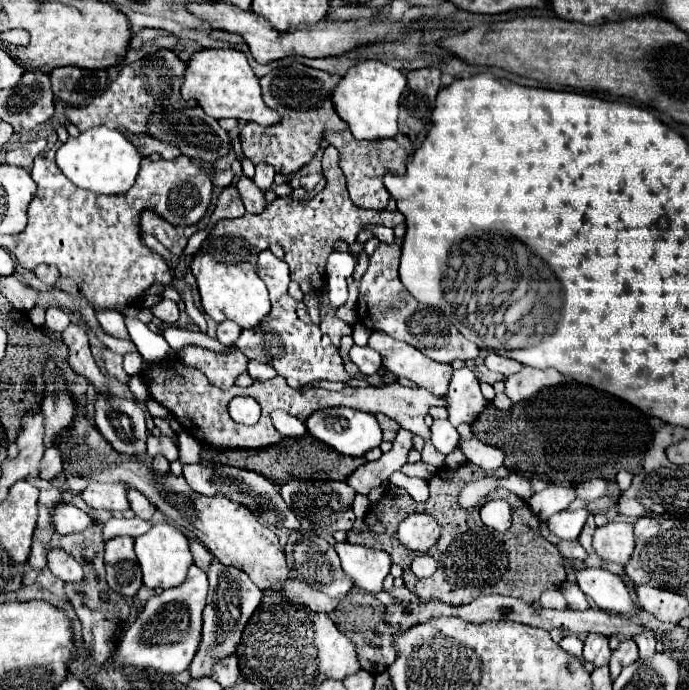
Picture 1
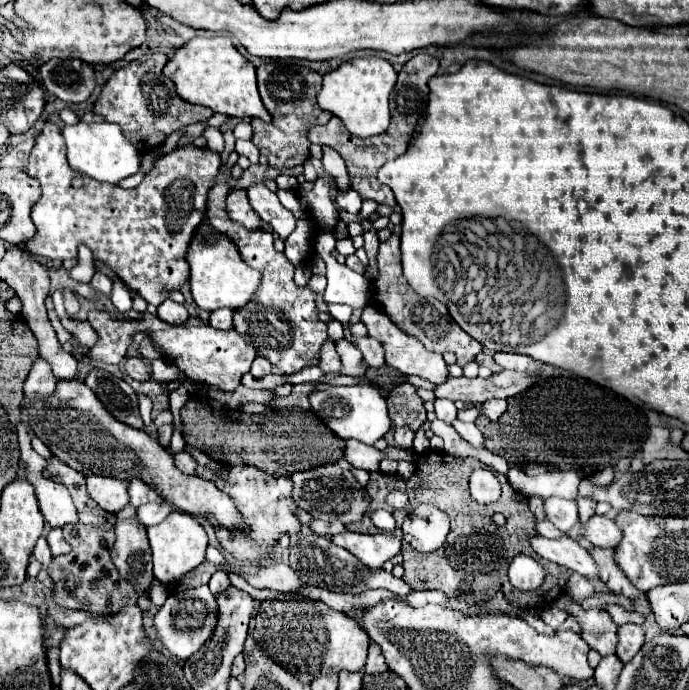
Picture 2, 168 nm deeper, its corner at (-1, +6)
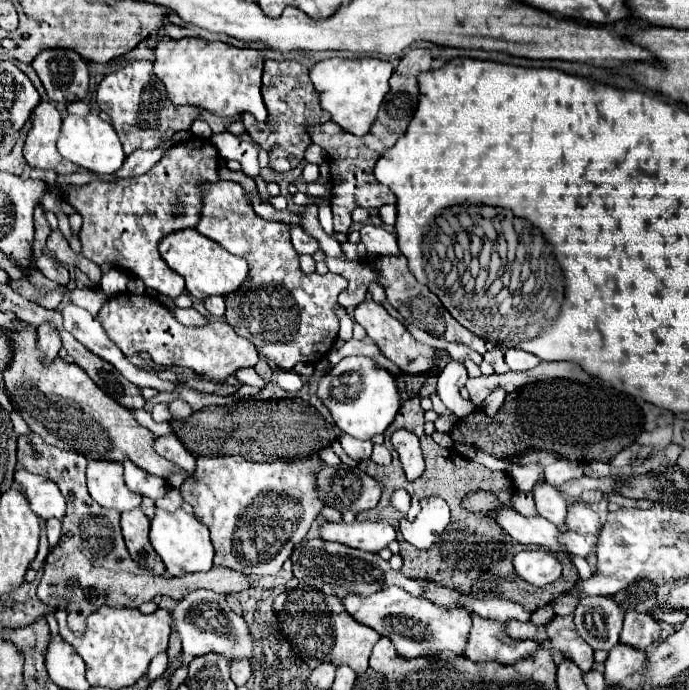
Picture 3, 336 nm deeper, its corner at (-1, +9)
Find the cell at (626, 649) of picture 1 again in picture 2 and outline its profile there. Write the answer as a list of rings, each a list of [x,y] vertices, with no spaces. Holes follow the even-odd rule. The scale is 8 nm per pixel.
[[[624,624],[624,626],[618,628],[618,640],[620,642],[618,642],[616,654],[626,664],[642,648],[642,644],[644,644],[644,630],[638,624]]]

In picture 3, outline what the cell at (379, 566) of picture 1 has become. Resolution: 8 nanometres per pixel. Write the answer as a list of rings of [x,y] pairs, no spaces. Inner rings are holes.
[[[354,521],[354,523],[322,523],[320,525],[320,537],[324,541],[336,541],[348,547],[356,547],[362,551],[376,553],[382,547],[386,547],[390,541],[396,539],[396,531],[388,523],[374,523],[374,521]]]

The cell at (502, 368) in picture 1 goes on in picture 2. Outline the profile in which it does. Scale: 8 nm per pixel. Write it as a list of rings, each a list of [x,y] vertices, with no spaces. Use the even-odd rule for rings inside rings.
[[[498,352],[494,354],[496,364],[500,364],[504,370],[516,370],[516,372],[526,372],[530,370],[530,366],[534,364],[534,360],[530,356],[522,356],[522,354],[508,354],[508,352]]]

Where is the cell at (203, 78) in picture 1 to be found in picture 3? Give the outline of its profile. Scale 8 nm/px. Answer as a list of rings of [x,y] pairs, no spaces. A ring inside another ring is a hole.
[[[184,37],[184,39],[162,39],[154,47],[154,77],[158,77],[170,101],[174,105],[194,105],[204,111],[210,111],[220,117],[236,117],[242,113],[252,113],[258,121],[266,121],[268,111],[264,107],[260,85],[262,85],[262,67],[264,67],[264,51],[256,49],[238,49],[226,43],[212,43],[204,39]]]

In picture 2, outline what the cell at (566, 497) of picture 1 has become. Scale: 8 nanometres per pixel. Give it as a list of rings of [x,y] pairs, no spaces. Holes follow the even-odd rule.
[[[510,468],[506,474],[510,486],[524,496],[540,496],[542,500],[558,496],[558,498],[578,498],[580,476],[574,470],[562,471],[554,468],[538,476],[526,476],[520,468]]]

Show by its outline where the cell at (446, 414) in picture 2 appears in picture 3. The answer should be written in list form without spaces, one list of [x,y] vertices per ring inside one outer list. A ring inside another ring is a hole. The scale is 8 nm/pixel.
[[[448,361],[448,365],[438,375],[438,397],[458,417],[466,417],[474,411],[472,401],[466,401],[460,395],[460,387],[466,383],[466,379],[468,379],[466,367],[458,361]]]

